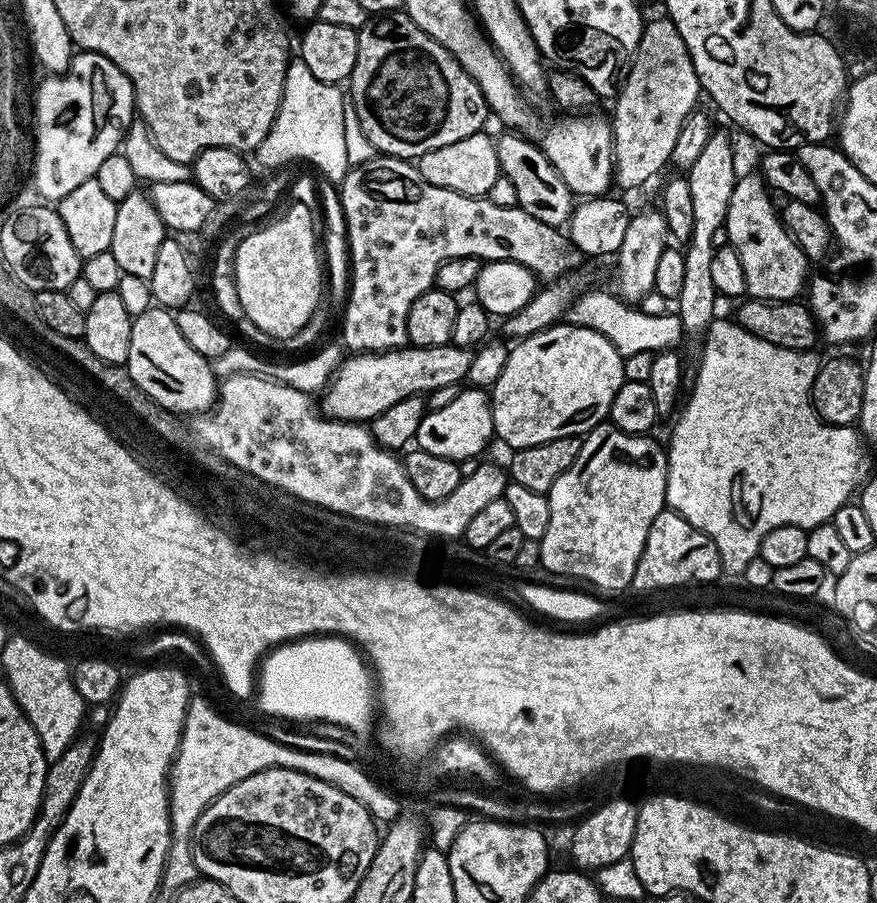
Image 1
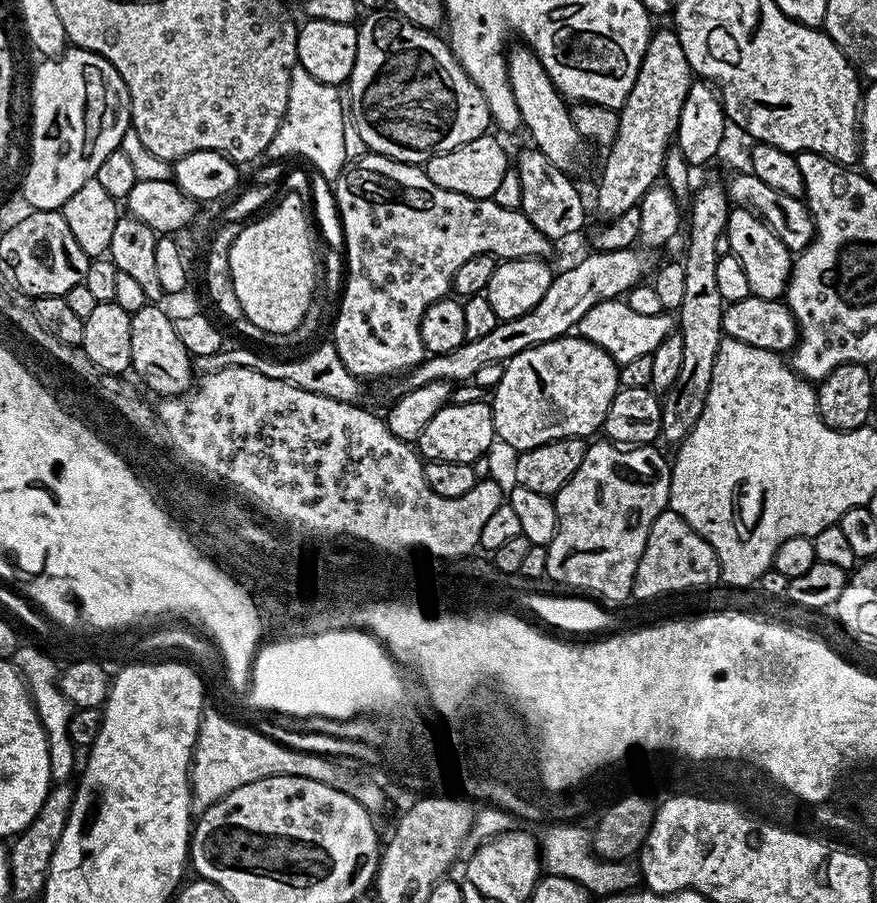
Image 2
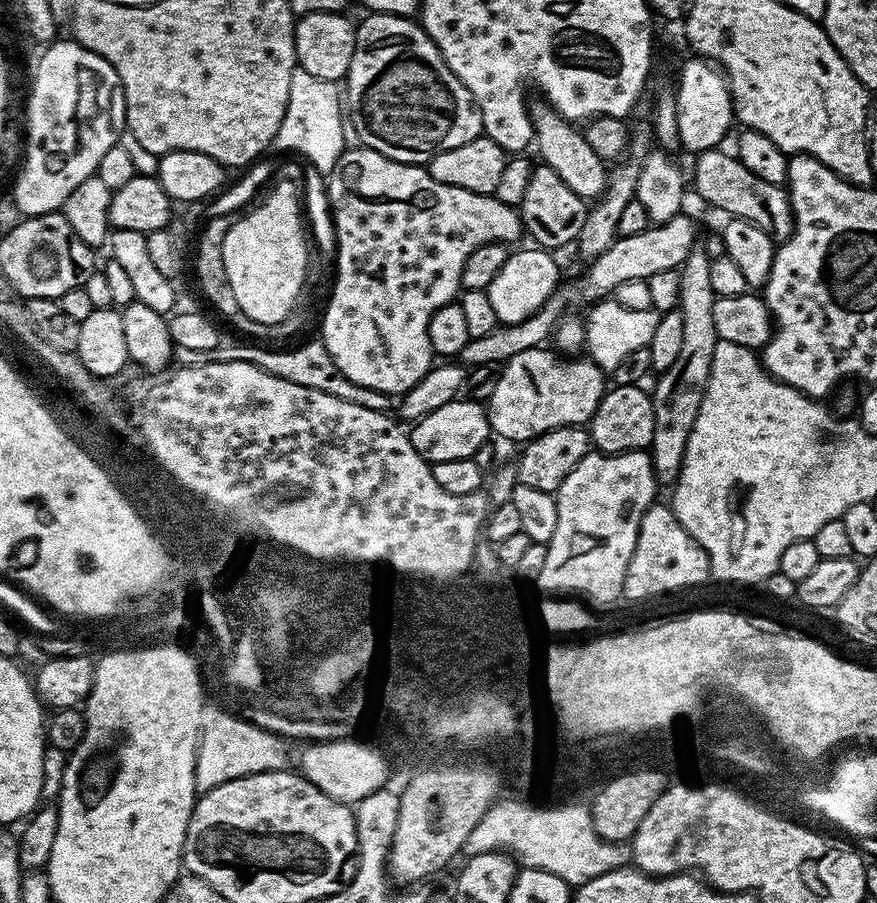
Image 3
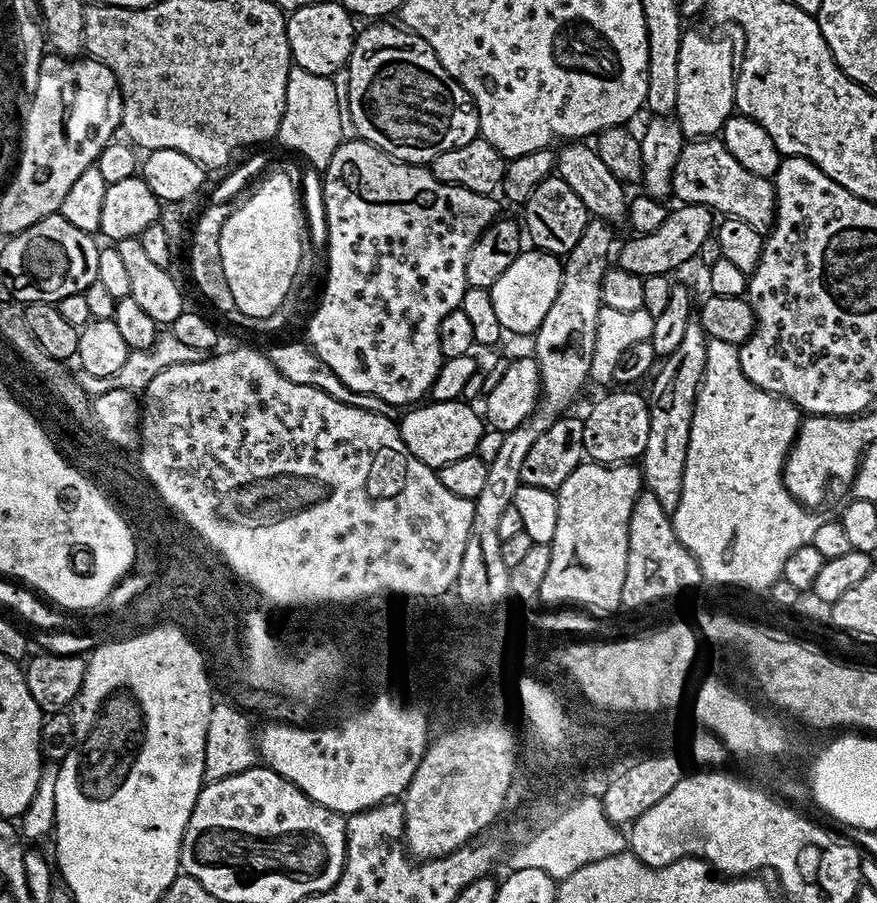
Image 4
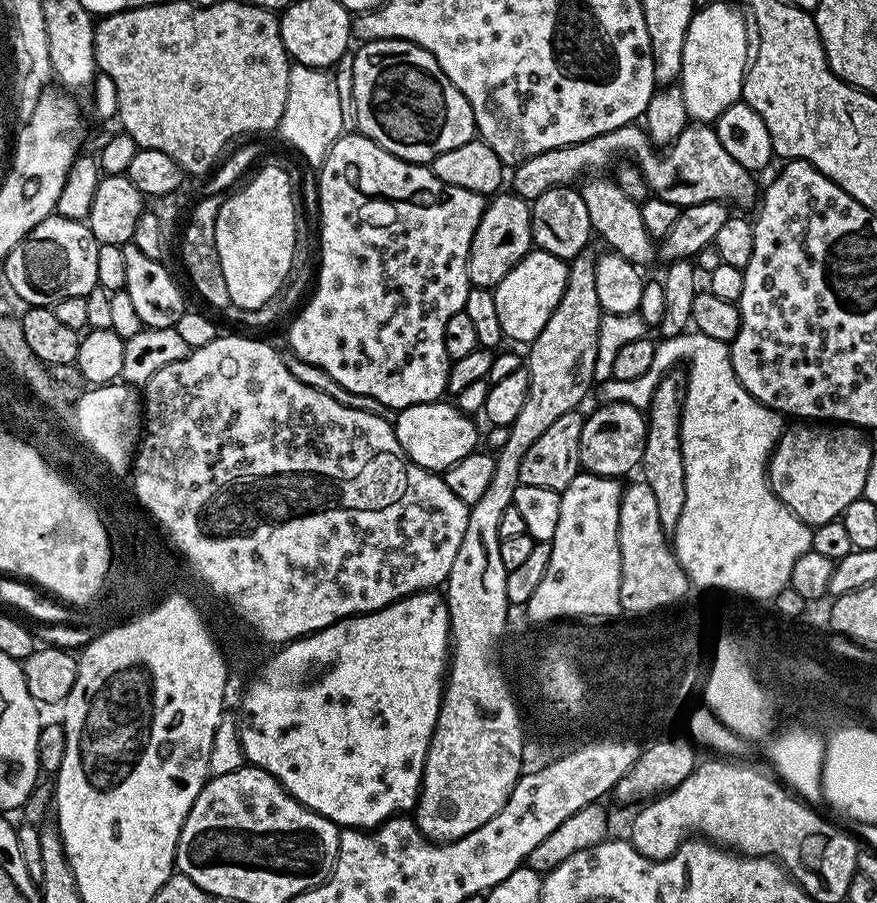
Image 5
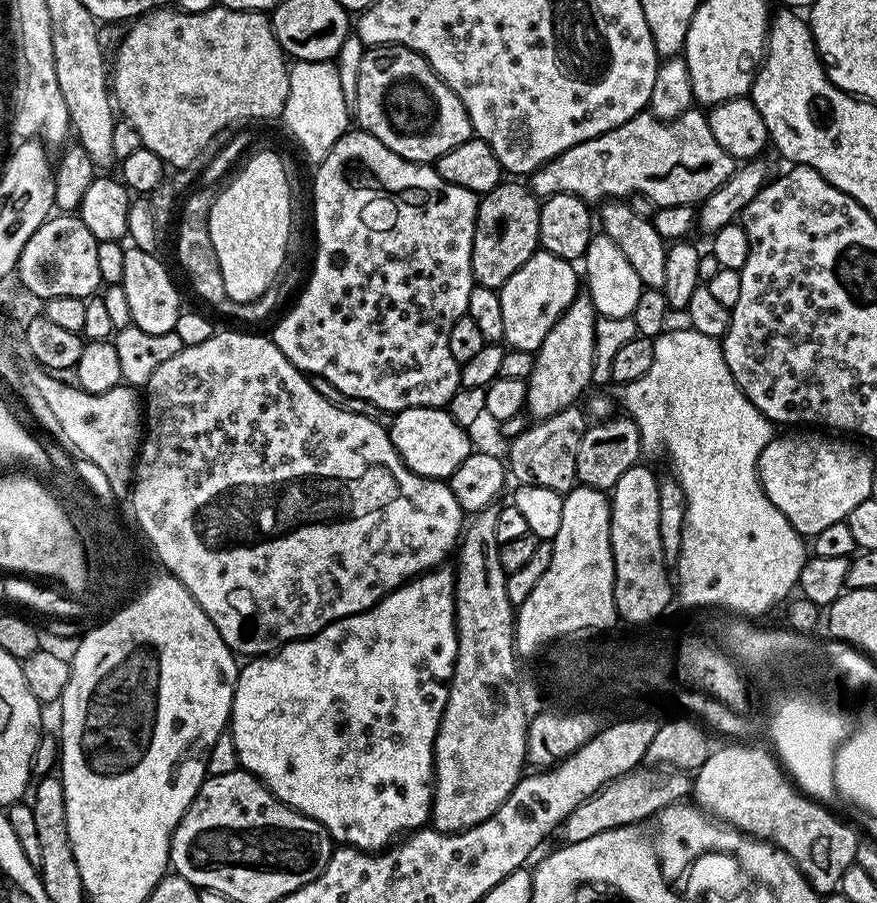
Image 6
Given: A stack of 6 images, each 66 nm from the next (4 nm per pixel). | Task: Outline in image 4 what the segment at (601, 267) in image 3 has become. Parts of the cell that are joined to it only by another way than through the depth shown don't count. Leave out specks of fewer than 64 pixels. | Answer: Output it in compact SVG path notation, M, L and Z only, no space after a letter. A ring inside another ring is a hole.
M680 204L669 211L668 216L650 234L641 236L633 235L633 240L624 244L624 249L619 249L618 264L630 274L638 277L646 276L668 276L675 268L683 264L693 263L697 259L702 242L714 235L714 213L712 209L701 204ZM620 256L620 260L619 260Z

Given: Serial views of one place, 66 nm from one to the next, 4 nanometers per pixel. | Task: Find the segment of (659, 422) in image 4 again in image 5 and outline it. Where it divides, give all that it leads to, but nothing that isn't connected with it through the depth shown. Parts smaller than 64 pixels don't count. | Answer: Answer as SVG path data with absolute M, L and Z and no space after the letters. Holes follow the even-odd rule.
M683 371L668 372L656 384L652 392L652 401L646 407L648 433L646 450L642 454L642 482L650 486L654 499L658 502L658 518L664 531L675 533L678 518L682 518L682 509L686 507L686 466L682 458L680 441L680 419L684 413L684 391L686 376Z

